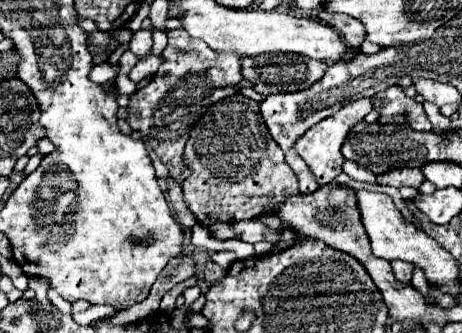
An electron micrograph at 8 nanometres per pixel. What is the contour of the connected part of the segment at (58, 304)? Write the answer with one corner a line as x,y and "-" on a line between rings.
53,288
49,289
48,298
62,314
72,314
72,304
63,299

